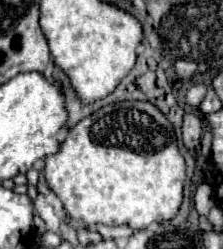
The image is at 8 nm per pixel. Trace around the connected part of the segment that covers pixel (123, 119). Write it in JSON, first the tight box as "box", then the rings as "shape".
{"box":[44,100,186,230],"shape":[[[130,100],[102,106],[98,112],[70,128],[60,150],[46,158],[44,176],[70,218],[84,224],[124,224],[132,230],[142,230],[152,222],[166,222],[178,214],[184,196],[186,162],[178,150],[176,134],[168,118],[152,102]]]}

